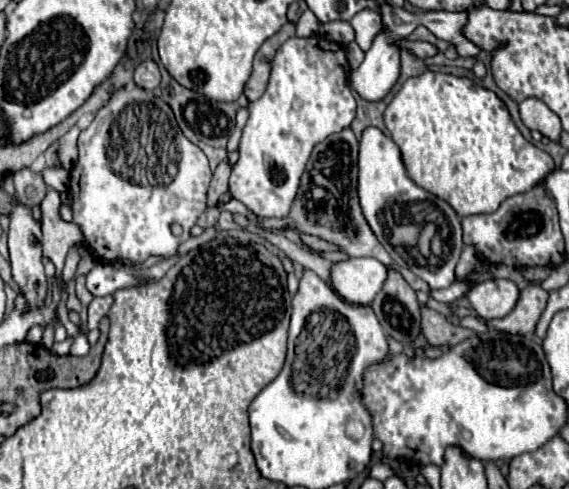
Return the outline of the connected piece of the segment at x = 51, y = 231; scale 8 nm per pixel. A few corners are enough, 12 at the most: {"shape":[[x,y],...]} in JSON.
{"shape":[[59,192],[41,202],[43,254],[56,268],[65,290],[63,262],[81,228],[59,216]]}

